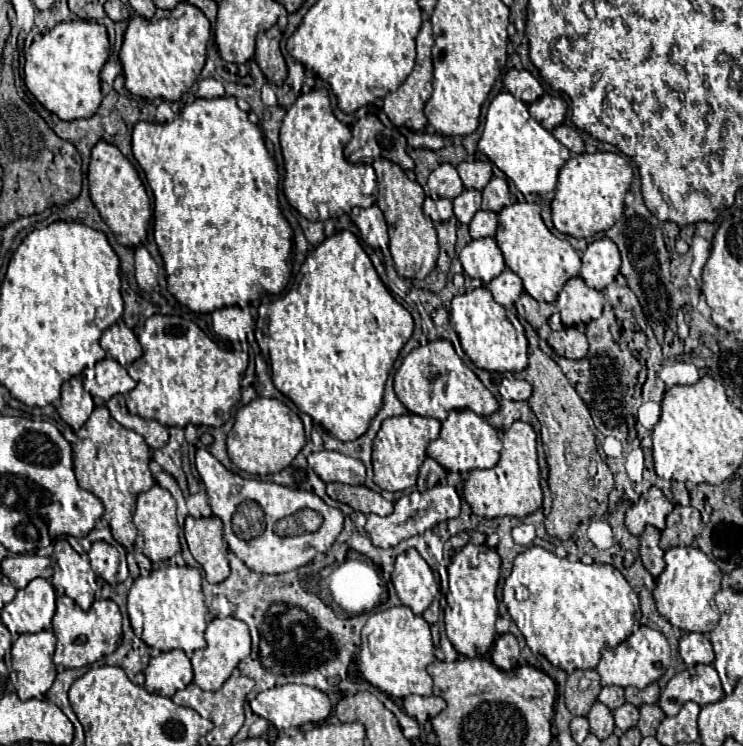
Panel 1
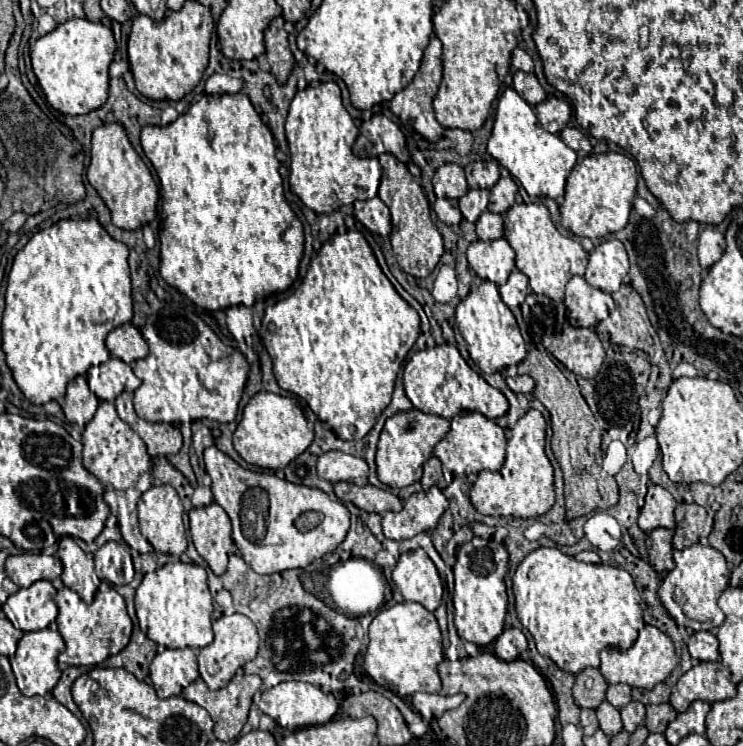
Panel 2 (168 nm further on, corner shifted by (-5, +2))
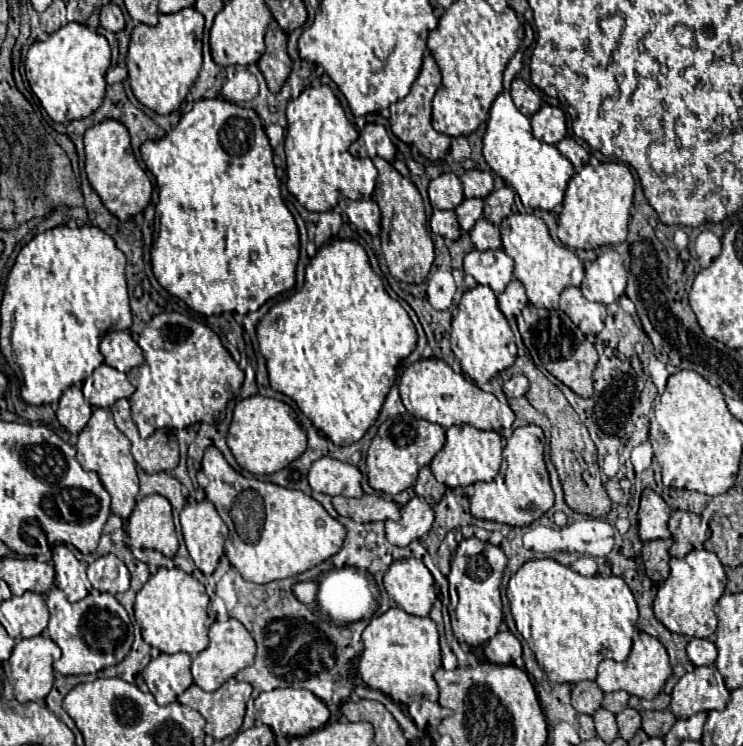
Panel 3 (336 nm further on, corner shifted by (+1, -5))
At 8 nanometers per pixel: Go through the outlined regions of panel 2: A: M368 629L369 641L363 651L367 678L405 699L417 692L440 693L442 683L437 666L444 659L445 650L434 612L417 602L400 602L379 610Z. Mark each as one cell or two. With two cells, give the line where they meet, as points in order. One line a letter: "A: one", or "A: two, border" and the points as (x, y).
A: one

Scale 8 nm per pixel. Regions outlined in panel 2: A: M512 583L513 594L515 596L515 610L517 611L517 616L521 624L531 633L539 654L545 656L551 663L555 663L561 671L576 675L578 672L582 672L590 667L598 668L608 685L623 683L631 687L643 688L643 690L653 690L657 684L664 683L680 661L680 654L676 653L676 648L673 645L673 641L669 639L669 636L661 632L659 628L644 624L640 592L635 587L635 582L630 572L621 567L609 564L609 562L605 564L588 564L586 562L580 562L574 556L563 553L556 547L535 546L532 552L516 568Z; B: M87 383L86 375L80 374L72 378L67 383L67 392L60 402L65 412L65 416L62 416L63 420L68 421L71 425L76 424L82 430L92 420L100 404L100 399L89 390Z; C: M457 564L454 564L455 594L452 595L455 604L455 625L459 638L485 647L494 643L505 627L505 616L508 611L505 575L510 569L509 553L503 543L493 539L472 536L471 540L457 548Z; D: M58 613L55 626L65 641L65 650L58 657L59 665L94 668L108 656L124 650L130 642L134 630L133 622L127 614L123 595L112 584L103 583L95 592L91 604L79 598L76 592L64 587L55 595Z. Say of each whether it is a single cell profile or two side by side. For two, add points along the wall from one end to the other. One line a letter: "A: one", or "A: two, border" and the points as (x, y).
A: two, border (644, 624), (638, 630), (636, 638), (628, 648), (605, 648), (599, 655), (598, 668)
B: one
C: one
D: one

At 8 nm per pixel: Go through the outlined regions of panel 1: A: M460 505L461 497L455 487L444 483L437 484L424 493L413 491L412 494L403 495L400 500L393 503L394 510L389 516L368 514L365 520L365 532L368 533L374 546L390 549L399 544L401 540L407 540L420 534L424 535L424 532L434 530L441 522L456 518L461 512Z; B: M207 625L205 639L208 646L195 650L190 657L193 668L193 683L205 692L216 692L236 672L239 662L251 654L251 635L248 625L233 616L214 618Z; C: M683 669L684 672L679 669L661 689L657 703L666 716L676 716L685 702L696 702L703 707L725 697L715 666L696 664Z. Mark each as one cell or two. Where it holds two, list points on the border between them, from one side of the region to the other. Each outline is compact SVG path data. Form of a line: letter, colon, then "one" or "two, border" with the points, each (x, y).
A: one
B: one
C: one

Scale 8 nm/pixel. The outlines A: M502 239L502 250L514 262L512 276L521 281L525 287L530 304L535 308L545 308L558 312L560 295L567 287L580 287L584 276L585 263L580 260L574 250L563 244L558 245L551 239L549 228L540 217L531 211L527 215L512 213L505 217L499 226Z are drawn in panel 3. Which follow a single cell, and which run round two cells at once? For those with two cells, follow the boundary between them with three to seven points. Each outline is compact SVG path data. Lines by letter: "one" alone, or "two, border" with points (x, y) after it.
A: one

